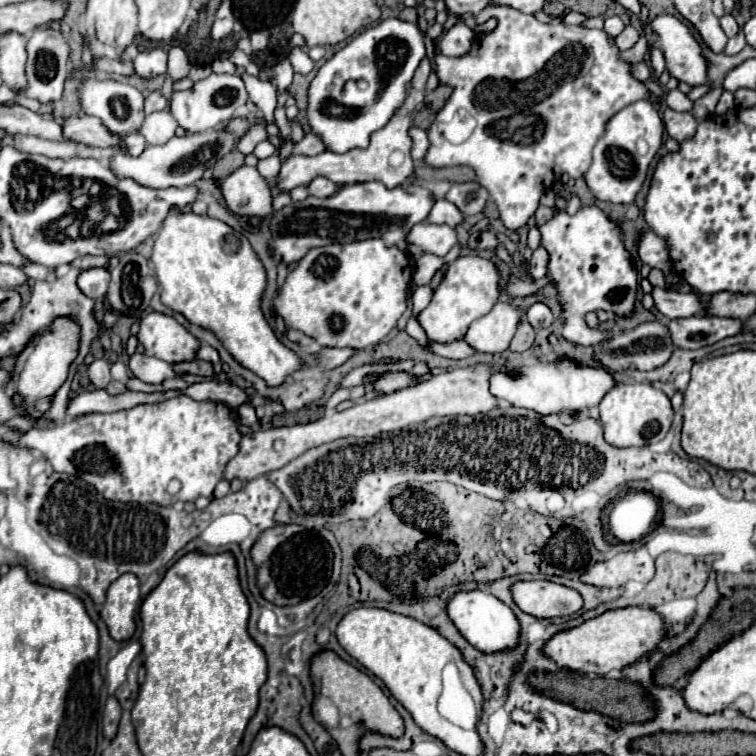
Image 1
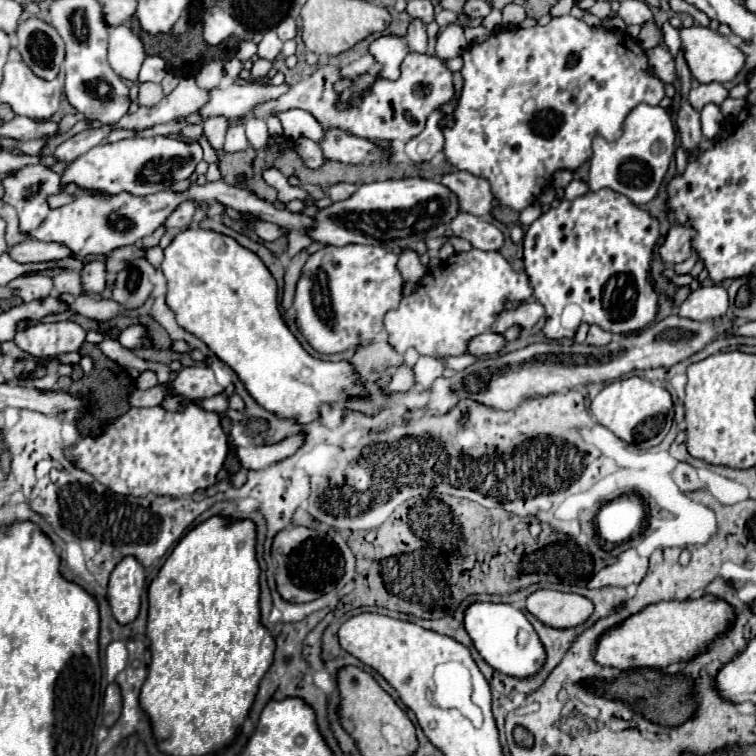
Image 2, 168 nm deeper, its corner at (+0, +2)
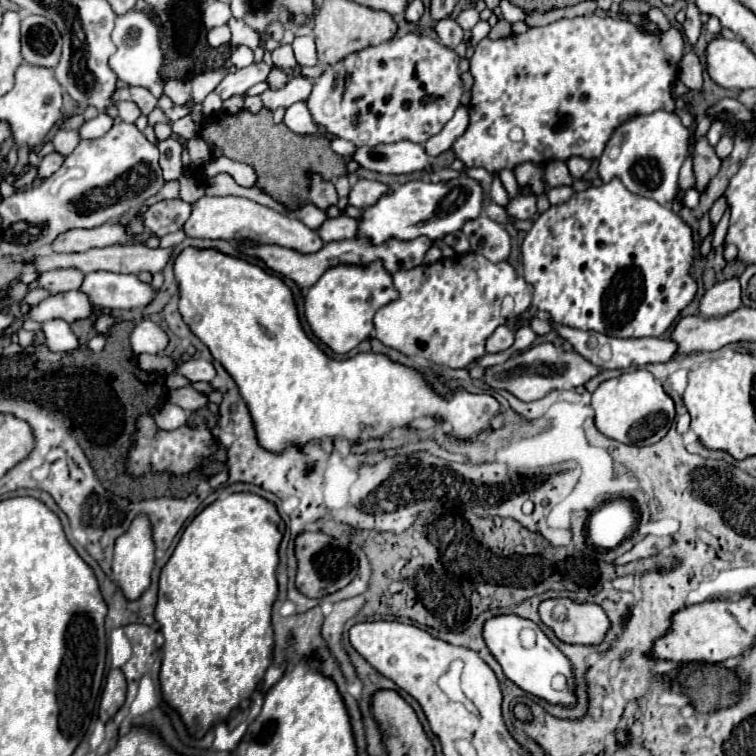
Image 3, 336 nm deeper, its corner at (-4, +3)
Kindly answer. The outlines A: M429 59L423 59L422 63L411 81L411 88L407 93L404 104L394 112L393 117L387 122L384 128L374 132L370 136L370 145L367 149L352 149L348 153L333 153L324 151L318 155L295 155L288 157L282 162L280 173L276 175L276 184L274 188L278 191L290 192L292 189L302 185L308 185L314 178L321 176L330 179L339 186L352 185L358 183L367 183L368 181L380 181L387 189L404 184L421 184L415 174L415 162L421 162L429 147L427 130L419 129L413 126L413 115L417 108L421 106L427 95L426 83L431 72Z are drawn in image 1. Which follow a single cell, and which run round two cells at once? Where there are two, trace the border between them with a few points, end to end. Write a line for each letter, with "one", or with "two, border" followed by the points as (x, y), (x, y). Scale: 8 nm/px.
A: two, border (413, 126), (408, 130), (408, 135), (411, 141), (410, 155), (414, 162)

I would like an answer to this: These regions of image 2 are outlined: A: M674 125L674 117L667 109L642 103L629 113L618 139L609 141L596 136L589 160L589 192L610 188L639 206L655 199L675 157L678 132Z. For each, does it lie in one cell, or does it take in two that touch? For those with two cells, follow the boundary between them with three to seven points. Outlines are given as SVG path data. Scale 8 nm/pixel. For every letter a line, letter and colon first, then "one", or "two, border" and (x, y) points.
A: one

